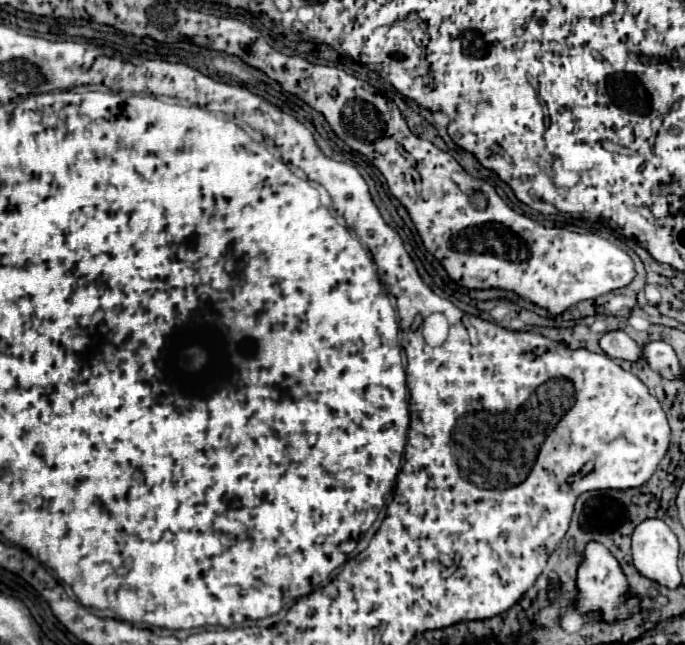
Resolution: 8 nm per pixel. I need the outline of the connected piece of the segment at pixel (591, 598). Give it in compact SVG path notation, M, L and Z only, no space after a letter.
M590 542L584 552L584 562L578 568L578 600L576 600L576 612L588 620L590 612L602 612L608 622L618 622L622 618L620 608L620 574L614 556L598 542Z

